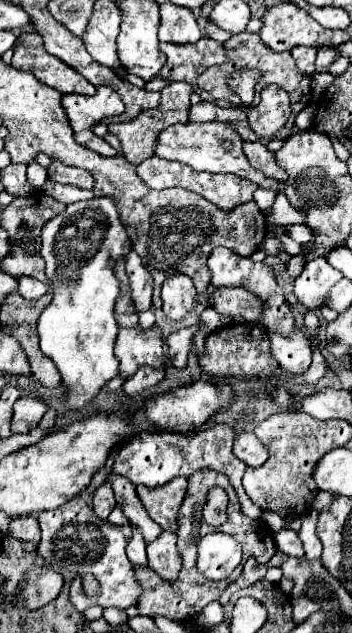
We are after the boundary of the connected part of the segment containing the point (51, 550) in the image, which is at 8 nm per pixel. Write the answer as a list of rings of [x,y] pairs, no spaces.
[[[73,497],[71,501],[63,503],[61,507],[53,509],[53,511],[41,511],[37,515],[37,521],[39,521],[39,527],[41,527],[41,543],[37,545],[37,553],[49,561],[51,565],[63,565],[67,571],[73,571],[73,573],[86,574],[91,573],[99,583],[101,583],[101,589],[95,597],[71,597],[71,603],[77,611],[85,611],[87,607],[91,605],[99,605],[99,607],[117,607],[117,609],[127,609],[131,605],[135,605],[139,601],[139,583],[135,579],[135,571],[133,571],[133,565],[129,563],[127,555],[125,555],[125,547],[131,539],[131,527],[115,527],[111,525],[109,521],[105,519],[97,519],[97,515],[93,513],[93,509],[81,499],[81,497]]]

